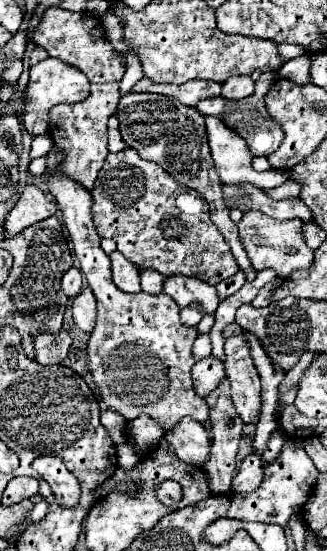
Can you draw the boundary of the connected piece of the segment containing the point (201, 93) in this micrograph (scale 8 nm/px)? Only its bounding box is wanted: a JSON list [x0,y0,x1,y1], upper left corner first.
[133,78,221,106]

